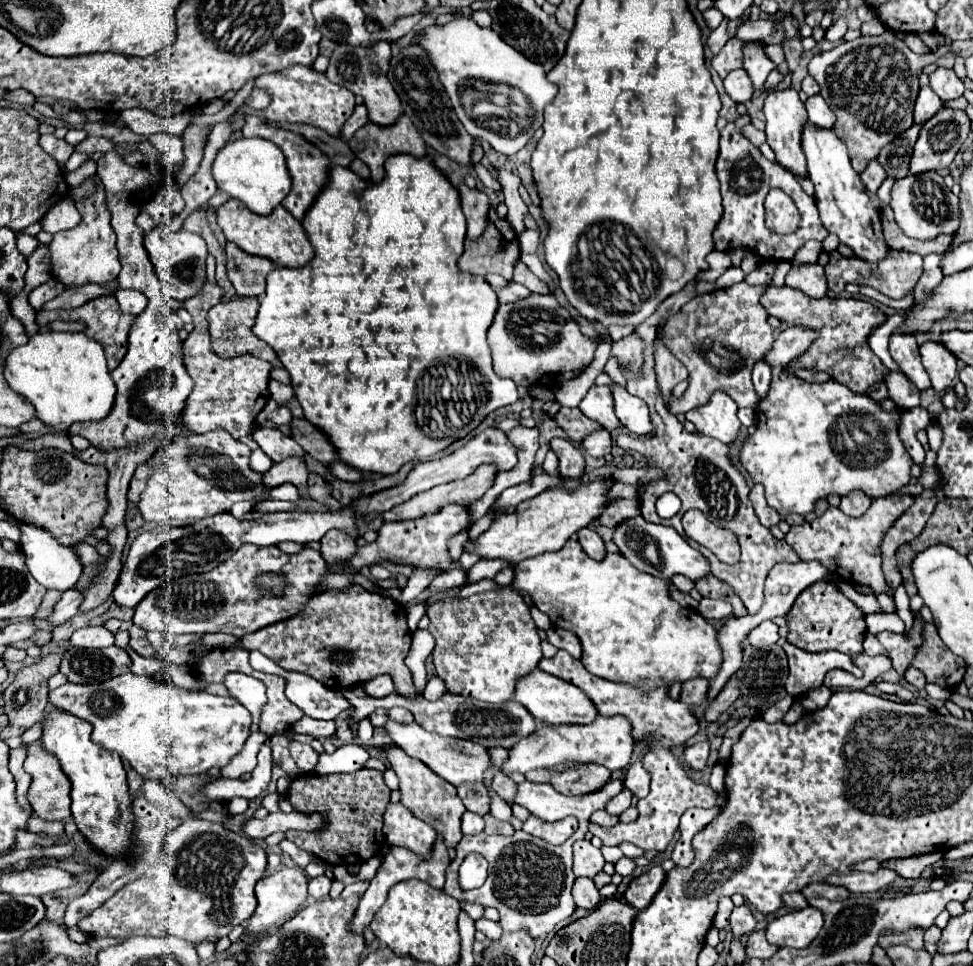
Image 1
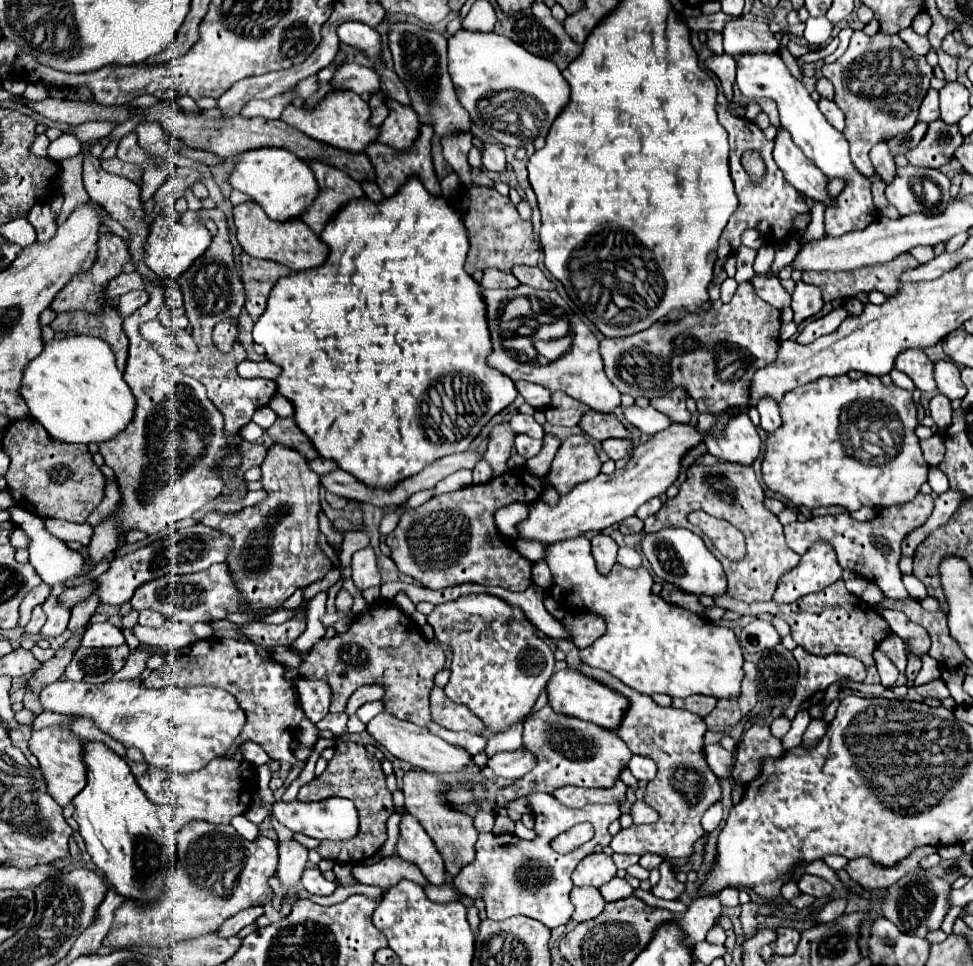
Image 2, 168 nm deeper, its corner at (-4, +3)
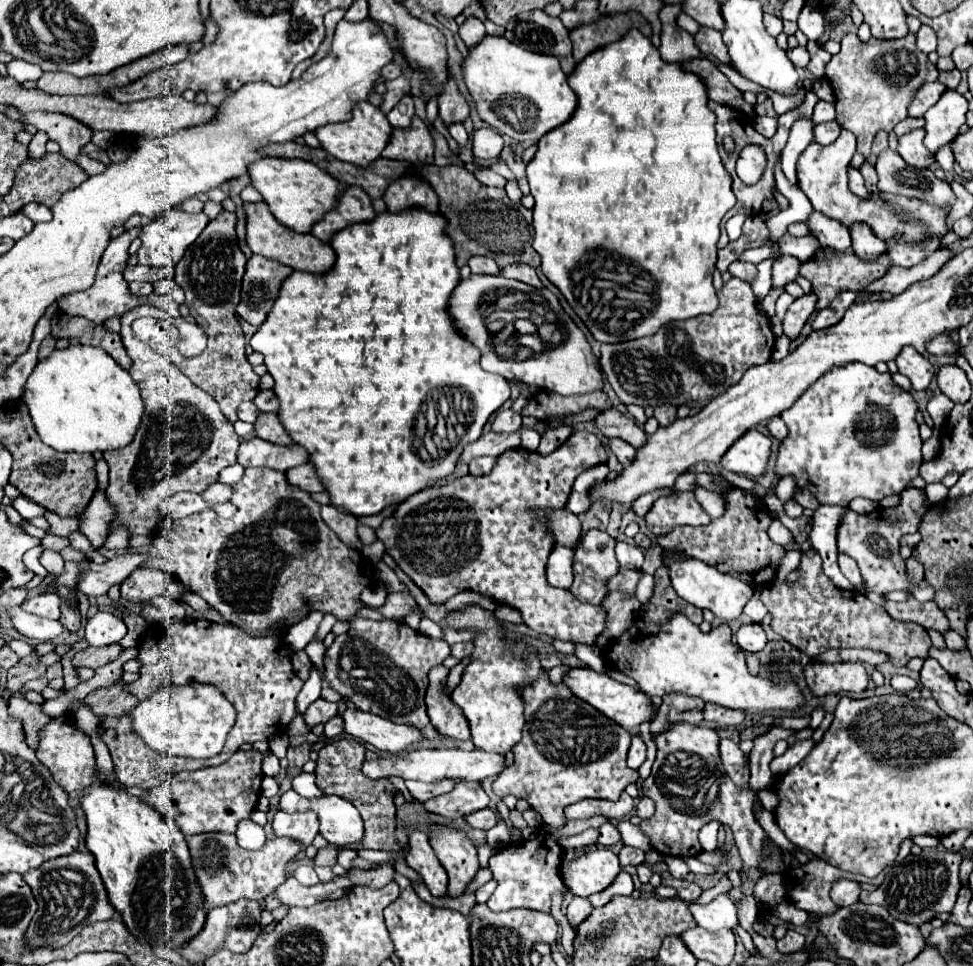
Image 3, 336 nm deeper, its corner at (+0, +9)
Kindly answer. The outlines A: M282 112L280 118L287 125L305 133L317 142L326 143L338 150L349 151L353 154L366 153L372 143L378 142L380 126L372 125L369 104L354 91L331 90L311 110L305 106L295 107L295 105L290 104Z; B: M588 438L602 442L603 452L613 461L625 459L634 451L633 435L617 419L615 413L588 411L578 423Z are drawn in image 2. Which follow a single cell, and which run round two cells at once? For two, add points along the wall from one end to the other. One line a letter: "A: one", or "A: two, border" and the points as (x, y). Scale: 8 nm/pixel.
A: one
B: two, border (630, 440), (628, 438), (611, 437), (601, 441)

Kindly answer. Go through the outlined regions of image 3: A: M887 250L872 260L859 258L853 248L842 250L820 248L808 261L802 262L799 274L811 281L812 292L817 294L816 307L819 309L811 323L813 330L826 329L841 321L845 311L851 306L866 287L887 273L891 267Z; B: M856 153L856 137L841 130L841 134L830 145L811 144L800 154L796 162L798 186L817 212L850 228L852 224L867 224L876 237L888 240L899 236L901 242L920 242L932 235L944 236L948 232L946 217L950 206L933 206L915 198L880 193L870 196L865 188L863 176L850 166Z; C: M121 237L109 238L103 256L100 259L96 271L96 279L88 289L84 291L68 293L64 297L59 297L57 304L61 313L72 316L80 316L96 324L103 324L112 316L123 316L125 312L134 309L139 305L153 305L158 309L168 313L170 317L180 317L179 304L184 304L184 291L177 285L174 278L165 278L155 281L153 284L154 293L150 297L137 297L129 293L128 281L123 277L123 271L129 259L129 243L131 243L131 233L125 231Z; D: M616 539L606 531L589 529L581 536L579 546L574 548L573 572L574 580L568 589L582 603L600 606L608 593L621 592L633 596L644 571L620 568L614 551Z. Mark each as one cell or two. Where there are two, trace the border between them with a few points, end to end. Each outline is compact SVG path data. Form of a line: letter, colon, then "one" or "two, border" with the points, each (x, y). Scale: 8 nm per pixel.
A: two, border (860, 293), (853, 290), (841, 291), (826, 306), (819, 310)
B: two, border (850, 166), (847, 169), (848, 188), (859, 197), (869, 196)
C: two, border (154, 293), (169, 295), (178, 304)
D: two, border (619, 567), (605, 583), (605, 588), (608, 592)

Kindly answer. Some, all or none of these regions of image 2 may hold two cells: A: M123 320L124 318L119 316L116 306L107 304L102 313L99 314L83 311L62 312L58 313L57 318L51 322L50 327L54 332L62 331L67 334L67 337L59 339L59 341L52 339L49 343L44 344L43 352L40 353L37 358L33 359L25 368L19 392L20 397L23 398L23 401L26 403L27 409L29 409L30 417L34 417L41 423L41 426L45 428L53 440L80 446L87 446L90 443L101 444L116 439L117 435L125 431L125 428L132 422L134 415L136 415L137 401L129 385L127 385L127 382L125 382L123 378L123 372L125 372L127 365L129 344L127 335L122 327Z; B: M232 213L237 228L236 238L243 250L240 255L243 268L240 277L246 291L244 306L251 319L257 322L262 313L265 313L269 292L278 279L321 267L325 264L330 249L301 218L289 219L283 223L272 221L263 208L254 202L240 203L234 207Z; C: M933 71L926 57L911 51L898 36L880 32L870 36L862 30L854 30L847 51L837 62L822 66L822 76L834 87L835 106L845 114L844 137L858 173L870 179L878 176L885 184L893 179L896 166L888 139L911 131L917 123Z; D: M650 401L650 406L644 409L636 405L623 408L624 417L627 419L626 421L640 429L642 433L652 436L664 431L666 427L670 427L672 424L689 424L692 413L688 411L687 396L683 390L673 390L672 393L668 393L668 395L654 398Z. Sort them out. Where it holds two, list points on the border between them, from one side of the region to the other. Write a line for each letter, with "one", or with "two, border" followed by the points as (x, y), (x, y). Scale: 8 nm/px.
A: two, border (67, 335), (75, 332), (104, 340), (110, 346), (116, 366), (122, 372)
B: two, border (243, 252), (256, 258), (274, 260), (285, 264), (292, 272)
C: two, border (887, 140), (877, 142), (869, 151), (869, 157), (876, 175)
D: two, border (650, 406), (664, 414), (672, 423)

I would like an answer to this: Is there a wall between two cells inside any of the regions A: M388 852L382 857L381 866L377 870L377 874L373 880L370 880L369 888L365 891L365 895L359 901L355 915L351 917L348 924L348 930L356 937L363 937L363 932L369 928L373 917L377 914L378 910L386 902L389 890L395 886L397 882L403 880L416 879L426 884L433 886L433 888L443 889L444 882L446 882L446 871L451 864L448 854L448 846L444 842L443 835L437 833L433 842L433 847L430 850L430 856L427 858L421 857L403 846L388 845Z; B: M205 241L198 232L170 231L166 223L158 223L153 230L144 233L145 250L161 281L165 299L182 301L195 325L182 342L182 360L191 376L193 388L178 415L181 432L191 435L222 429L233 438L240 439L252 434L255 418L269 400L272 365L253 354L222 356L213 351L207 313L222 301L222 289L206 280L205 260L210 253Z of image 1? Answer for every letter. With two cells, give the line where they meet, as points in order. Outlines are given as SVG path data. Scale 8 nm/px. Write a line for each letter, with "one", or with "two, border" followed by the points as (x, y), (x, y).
A: one
B: two, border (206, 280), (203, 288), (198, 293), (182, 301)

